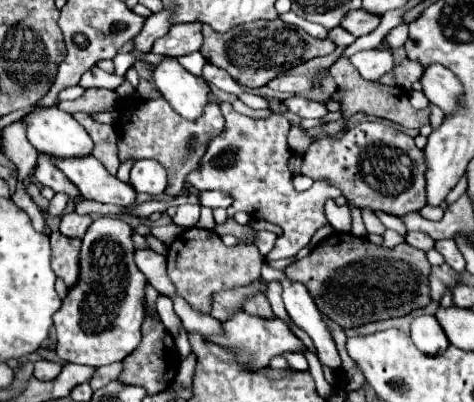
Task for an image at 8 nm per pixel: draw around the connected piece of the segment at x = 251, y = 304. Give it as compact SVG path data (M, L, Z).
M255 294L251 298L247 298L243 302L243 308L249 312L249 314L255 314L255 316L261 316L261 318L271 318L273 312L271 312L271 304L267 302L265 294Z

